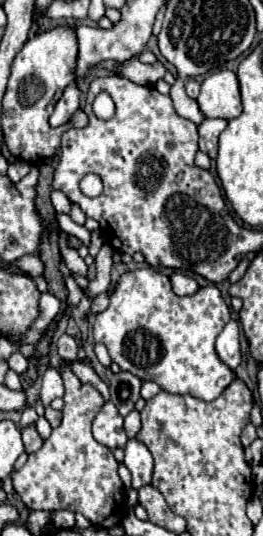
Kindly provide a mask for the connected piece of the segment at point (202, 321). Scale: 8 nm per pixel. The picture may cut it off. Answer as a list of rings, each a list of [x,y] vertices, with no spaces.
[[[139,268],[117,280],[109,292],[109,306],[97,314],[93,336],[95,342],[107,346],[121,370],[157,382],[165,392],[191,394],[211,402],[233,380],[233,370],[215,352],[215,340],[229,320],[229,306],[215,286],[203,286],[193,296],[177,296],[165,274]]]

